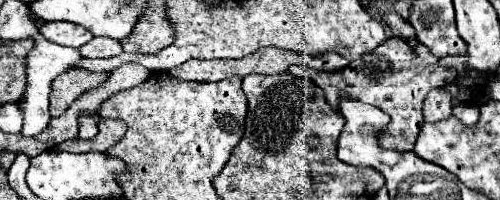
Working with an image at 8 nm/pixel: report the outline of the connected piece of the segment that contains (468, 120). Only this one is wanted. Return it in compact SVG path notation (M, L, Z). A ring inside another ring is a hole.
M455 105L453 117L457 117L465 127L475 127L479 123L479 107L477 105Z

